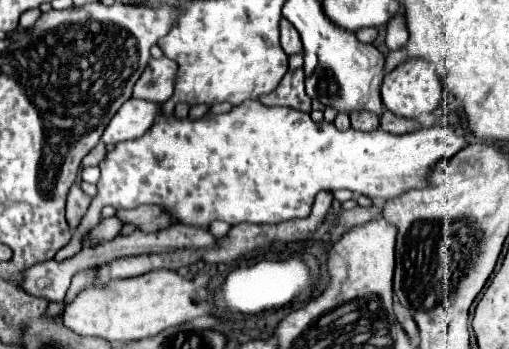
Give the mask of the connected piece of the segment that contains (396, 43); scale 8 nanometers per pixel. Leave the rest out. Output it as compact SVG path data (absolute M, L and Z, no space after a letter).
M394 16L388 22L388 34L386 34L386 46L390 50L398 50L408 42L408 30L406 30L406 22L404 16Z

